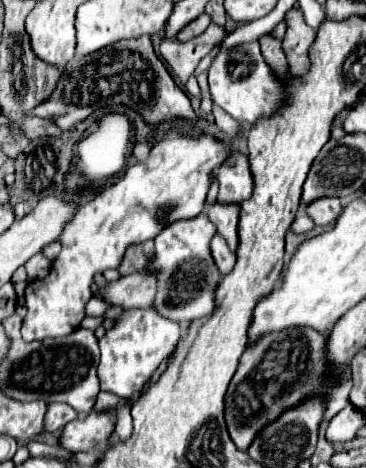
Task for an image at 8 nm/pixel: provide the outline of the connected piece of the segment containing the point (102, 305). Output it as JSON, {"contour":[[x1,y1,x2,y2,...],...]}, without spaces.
{"contour":[[93,297,86,305,86,316,102,316,111,306,98,297]]}

